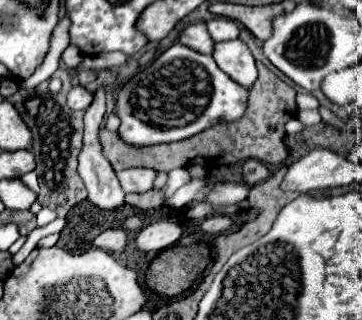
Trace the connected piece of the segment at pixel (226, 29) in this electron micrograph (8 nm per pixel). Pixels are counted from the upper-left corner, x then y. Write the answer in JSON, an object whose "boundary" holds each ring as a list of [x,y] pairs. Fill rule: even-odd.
{"boundary":[[[211,18],[211,20],[205,20],[207,24],[207,32],[209,36],[215,40],[215,42],[221,42],[221,40],[233,40],[239,36],[239,28],[233,20],[227,20],[227,18]]]}

